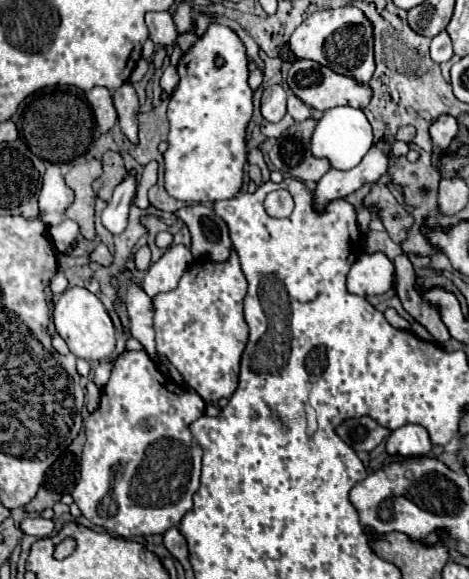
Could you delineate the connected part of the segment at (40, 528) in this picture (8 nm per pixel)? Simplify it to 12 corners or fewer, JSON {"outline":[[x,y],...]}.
{"outline":[[41,516],[21,522],[23,534],[51,536],[53,520]]}

